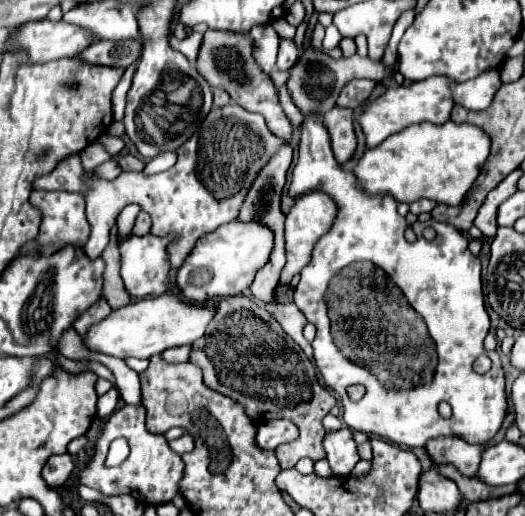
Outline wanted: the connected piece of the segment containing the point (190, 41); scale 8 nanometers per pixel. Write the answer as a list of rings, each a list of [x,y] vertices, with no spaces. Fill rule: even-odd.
[[[191,33],[191,35],[187,35],[183,41],[179,41],[179,39],[175,39],[173,35],[171,35],[171,45],[173,45],[173,49],[177,49],[179,53],[183,53],[191,63],[195,63],[197,61],[197,55],[199,55],[199,47],[201,47],[201,41],[203,41],[203,35],[201,33]]]

